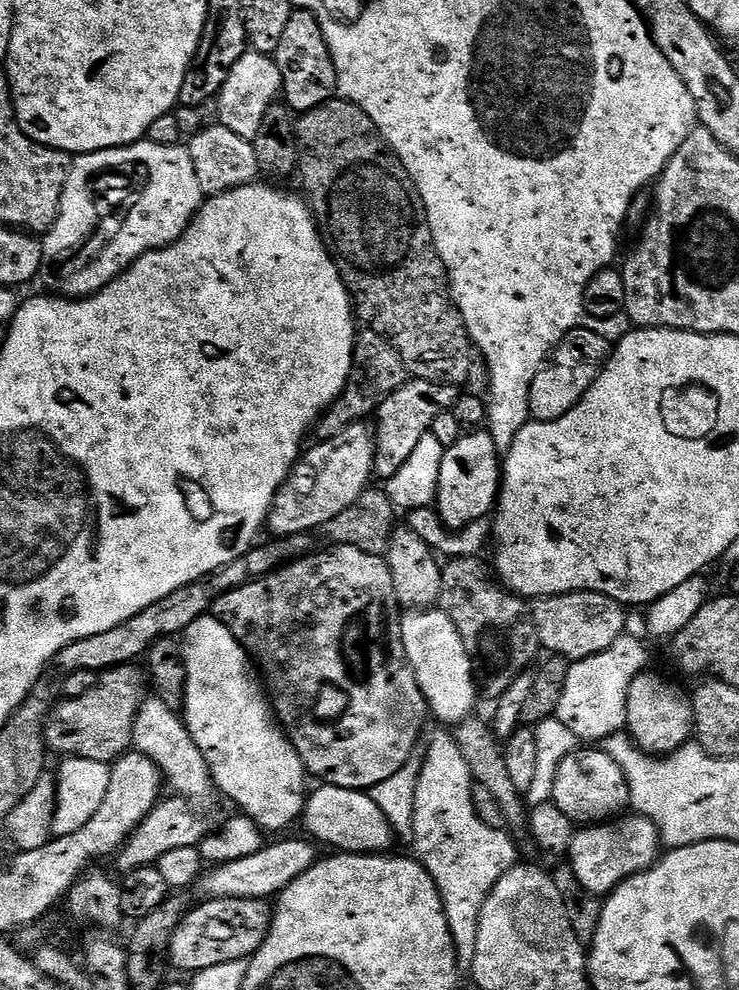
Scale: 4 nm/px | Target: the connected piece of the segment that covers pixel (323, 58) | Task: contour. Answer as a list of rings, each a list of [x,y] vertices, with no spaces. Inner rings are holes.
[[[292,11],[274,59],[282,74],[283,103],[293,113],[303,114],[322,106],[328,100],[337,99],[338,74],[334,70],[334,58],[330,54],[315,12]]]

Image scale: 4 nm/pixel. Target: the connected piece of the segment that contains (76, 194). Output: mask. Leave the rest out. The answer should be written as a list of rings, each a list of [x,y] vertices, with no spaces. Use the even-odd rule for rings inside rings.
[[[145,138],[125,148],[77,155],[68,172],[60,212],[44,240],[39,283],[44,283],[49,293],[65,298],[93,296],[114,277],[121,276],[139,256],[164,248],[183,236],[205,199],[202,186],[198,186],[198,174],[194,174],[194,162],[187,147],[180,144],[158,146]]]

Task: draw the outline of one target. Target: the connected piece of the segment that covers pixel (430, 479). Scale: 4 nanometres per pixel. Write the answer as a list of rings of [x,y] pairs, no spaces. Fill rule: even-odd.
[[[431,434],[424,436],[422,442],[418,442],[414,454],[406,458],[406,466],[398,470],[394,478],[386,482],[386,491],[393,508],[403,510],[403,508],[418,508],[412,511],[407,527],[410,527],[424,542],[426,542],[434,552],[443,554],[447,559],[456,559],[462,556],[477,556],[483,553],[483,548],[493,539],[495,533],[495,523],[491,517],[476,519],[466,527],[466,532],[457,532],[446,527],[439,512],[435,507],[437,503],[437,488],[439,486],[440,466],[444,456],[444,447],[438,438]],[[430,504],[430,508],[424,508]]]

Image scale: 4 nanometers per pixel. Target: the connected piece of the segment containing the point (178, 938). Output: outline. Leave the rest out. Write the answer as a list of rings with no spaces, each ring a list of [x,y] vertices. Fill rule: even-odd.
[[[226,898],[225,900],[205,899],[197,908],[189,907],[185,911],[182,922],[174,930],[172,941],[168,947],[168,959],[171,967],[180,972],[195,974],[202,970],[210,970],[210,966],[222,966],[222,962],[235,960],[247,961],[262,946],[272,925],[273,909],[268,900],[243,900],[242,898]]]

